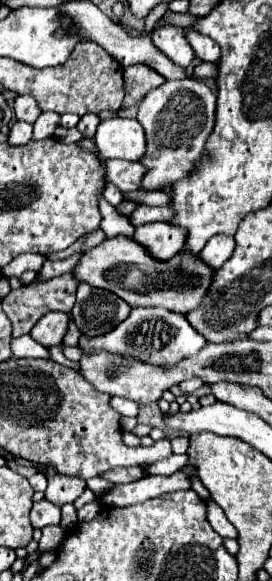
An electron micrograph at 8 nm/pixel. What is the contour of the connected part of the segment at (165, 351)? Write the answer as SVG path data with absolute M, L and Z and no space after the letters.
M133 307L129 317L109 333L97 337L85 337L85 335L79 337L79 349L85 355L95 355L97 351L109 351L115 355L131 357L141 363L163 367L165 371L173 369L179 361L197 355L207 345L209 345L207 337L195 331L185 315L177 315L161 307Z

